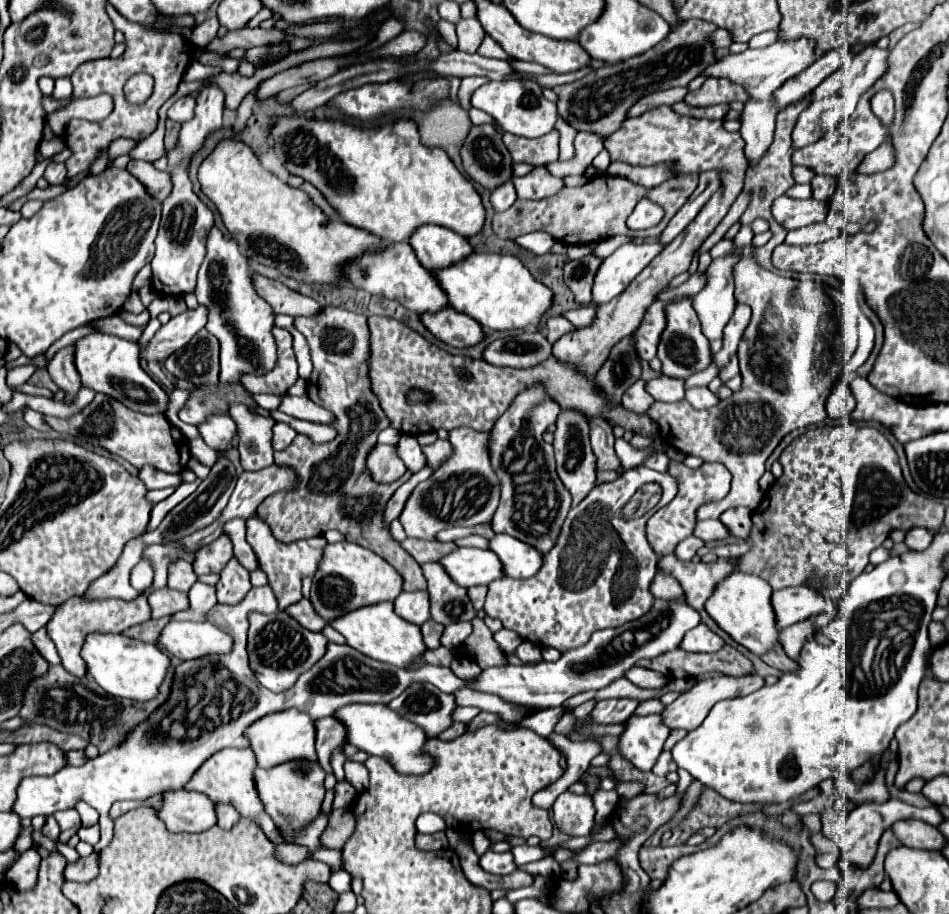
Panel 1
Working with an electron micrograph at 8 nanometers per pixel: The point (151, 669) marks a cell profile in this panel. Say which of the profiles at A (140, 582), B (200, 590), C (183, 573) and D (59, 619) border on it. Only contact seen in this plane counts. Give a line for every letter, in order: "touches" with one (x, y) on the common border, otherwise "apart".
A: apart
B: apart
C: apart
D: touches (84, 642)

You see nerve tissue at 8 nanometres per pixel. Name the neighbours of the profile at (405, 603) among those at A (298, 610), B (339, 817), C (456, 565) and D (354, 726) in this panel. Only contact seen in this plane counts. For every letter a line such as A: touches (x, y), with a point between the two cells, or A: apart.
A: apart
B: apart
C: apart
D: apart

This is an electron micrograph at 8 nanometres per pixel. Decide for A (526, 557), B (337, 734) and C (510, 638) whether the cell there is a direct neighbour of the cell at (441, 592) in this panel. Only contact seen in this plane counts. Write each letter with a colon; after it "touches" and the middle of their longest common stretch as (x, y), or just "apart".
A: apart
B: apart
C: apart

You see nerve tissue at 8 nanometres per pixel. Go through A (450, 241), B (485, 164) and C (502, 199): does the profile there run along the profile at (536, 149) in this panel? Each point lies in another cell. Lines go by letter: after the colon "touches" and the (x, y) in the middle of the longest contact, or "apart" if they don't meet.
A: apart
B: touches (507, 148)
C: apart

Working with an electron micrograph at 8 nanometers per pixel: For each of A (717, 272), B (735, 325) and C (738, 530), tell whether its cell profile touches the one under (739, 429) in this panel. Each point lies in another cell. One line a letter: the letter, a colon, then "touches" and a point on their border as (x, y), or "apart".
A: touches (733, 281)
B: touches (747, 325)
C: touches (735, 507)

